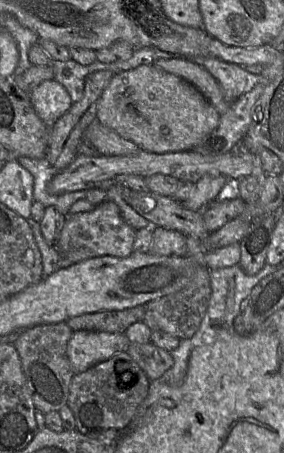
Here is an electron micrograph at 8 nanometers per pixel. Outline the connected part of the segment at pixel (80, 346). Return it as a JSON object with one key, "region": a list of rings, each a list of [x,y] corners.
{"region":[[[74,331],[67,345],[67,355],[74,375],[110,359],[116,353],[127,352],[129,344],[125,333]]]}

